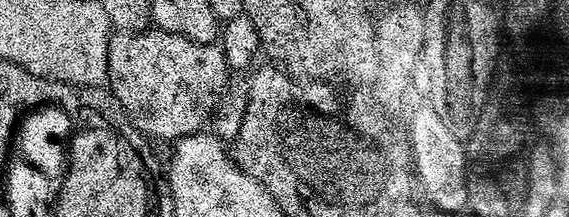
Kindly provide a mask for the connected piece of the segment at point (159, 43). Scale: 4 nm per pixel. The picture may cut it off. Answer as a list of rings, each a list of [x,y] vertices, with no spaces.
[[[156,31],[155,45],[147,48],[143,38],[116,35],[111,42],[109,54],[109,88],[115,91],[123,108],[135,119],[135,124],[147,136],[155,140],[178,142],[187,136],[198,136],[203,128],[212,123],[217,105],[228,87],[229,69],[222,47],[195,44],[180,36],[168,36],[166,32]]]

